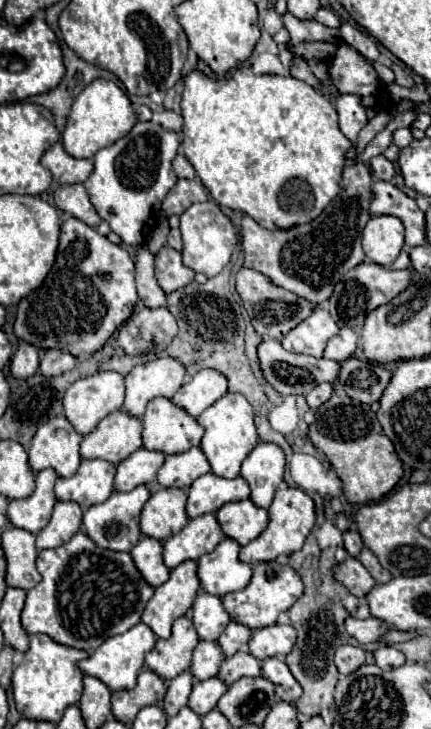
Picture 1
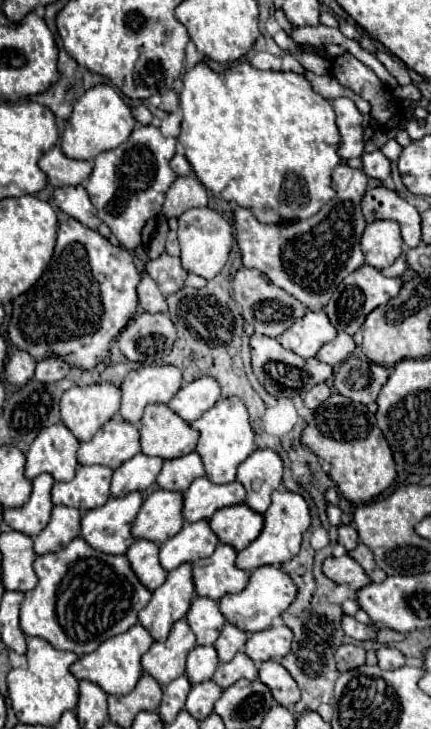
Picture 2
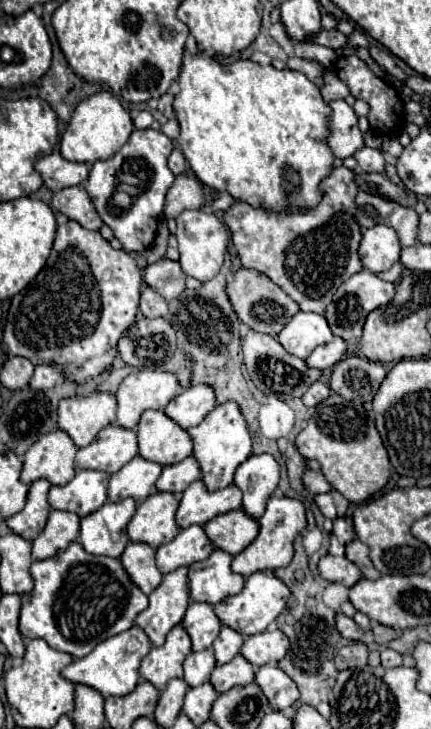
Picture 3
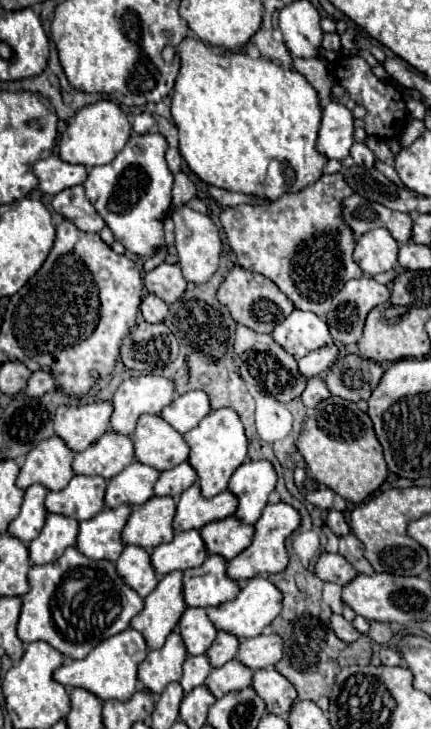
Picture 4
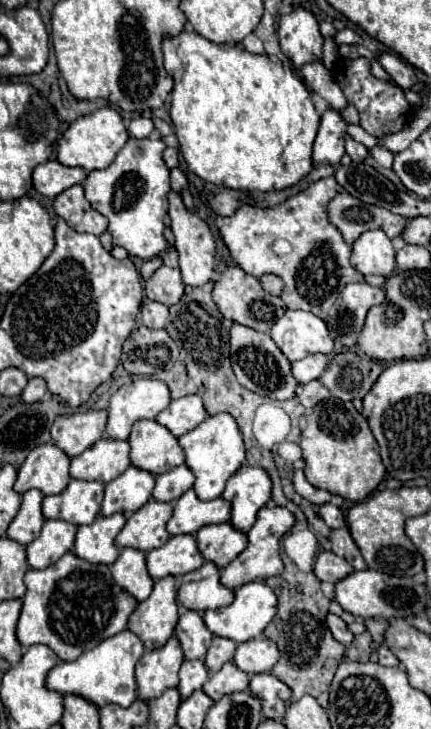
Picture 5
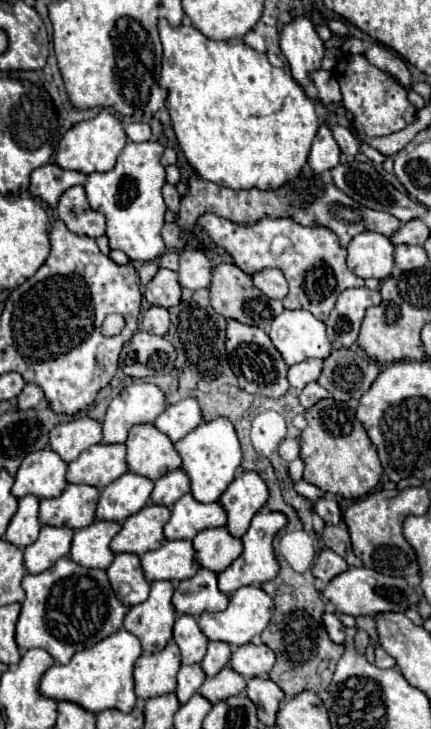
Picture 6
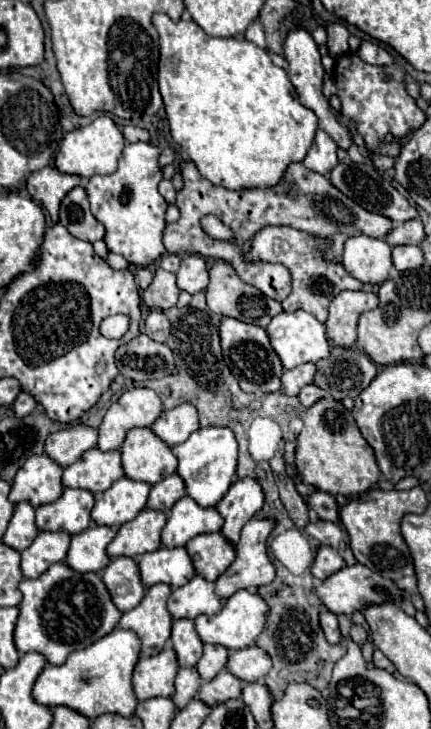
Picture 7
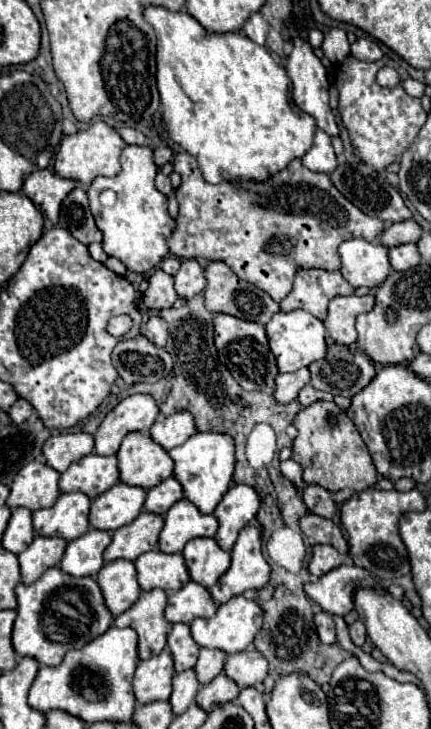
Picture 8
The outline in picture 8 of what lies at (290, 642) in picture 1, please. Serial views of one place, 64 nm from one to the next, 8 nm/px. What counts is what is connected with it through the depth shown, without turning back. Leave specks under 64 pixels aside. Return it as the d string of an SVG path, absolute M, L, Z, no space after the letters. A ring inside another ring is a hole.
M248 650L226 656L224 674L238 684L238 688L248 688L260 684L268 674L268 662L260 652Z

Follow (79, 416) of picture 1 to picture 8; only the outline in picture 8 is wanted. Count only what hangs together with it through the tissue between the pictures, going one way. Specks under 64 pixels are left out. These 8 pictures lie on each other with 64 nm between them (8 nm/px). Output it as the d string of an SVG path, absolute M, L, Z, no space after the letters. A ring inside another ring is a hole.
M64 432L64 434L48 438L42 446L46 466L54 468L60 474L72 462L84 458L90 452L94 452L94 436L86 434L86 432L76 432L76 434Z

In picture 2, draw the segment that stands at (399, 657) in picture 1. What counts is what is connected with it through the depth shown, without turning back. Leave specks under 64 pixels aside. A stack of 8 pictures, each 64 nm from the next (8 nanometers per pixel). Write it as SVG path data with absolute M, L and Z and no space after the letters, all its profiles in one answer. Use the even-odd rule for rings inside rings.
M382 646L376 654L378 654L378 666L384 670L394 670L404 666L404 654L392 646Z

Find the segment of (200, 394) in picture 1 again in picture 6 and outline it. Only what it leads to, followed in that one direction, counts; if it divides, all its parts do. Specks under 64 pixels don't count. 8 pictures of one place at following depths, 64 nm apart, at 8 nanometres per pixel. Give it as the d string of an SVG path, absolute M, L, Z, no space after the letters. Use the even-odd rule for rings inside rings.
M192 398L166 406L166 410L154 422L154 426L162 434L166 434L172 442L182 440L188 432L192 432L200 424L202 424L202 412L200 412L200 406L196 404L196 400L192 400Z

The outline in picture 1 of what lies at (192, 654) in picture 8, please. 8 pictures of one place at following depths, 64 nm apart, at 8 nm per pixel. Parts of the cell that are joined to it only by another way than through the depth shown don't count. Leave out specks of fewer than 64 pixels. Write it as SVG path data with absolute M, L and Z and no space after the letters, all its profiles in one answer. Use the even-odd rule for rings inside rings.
M198 592L190 616L200 640L218 640L220 632L230 622L228 612L224 612L222 600L218 596L208 596L206 592Z

